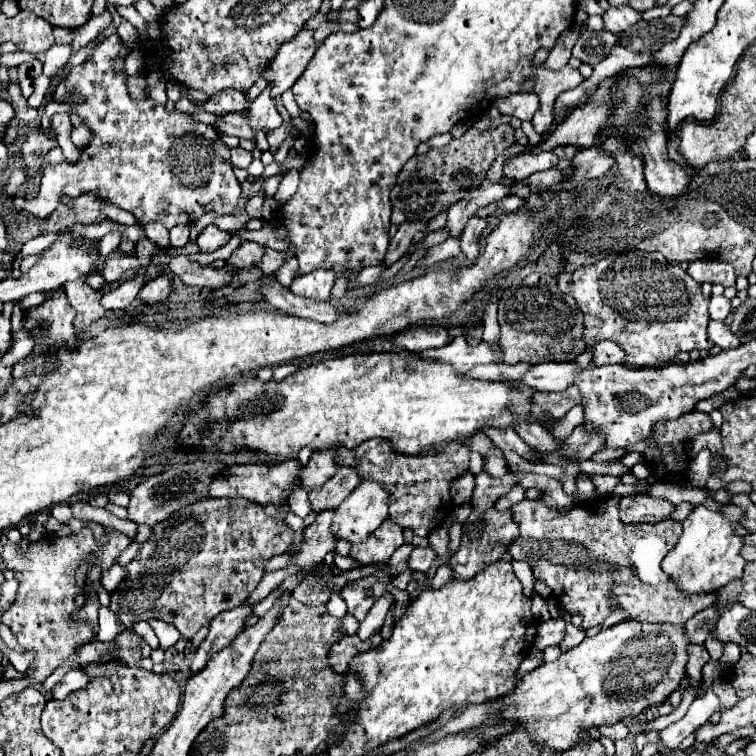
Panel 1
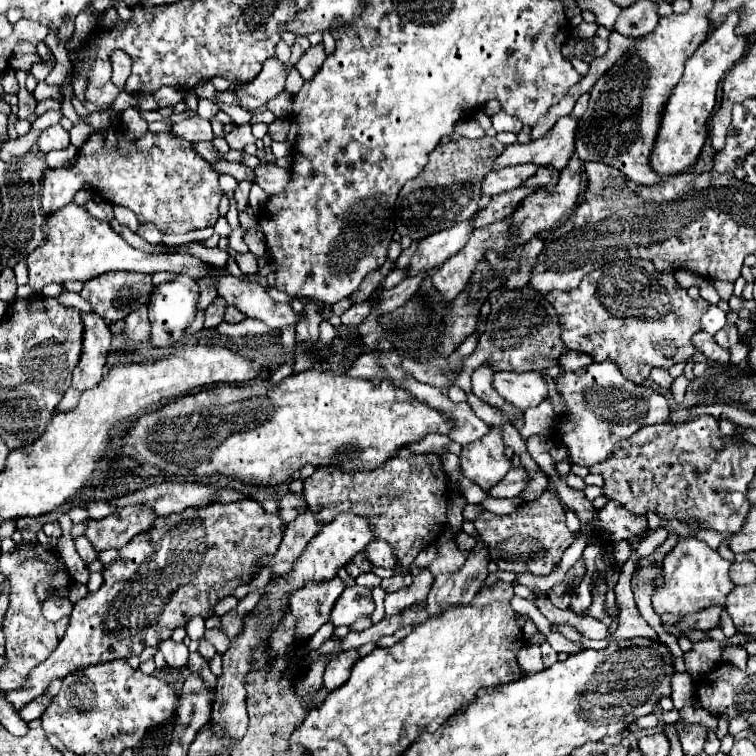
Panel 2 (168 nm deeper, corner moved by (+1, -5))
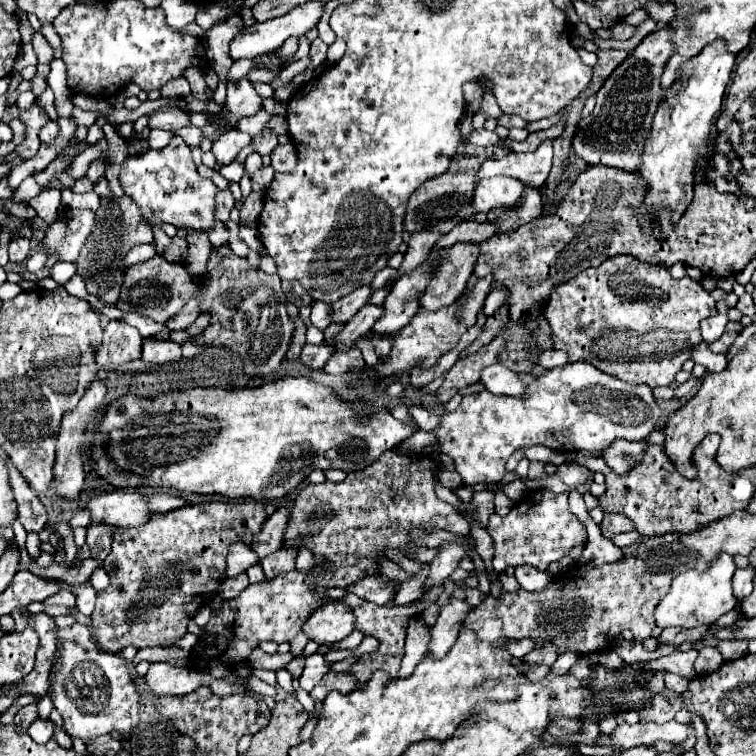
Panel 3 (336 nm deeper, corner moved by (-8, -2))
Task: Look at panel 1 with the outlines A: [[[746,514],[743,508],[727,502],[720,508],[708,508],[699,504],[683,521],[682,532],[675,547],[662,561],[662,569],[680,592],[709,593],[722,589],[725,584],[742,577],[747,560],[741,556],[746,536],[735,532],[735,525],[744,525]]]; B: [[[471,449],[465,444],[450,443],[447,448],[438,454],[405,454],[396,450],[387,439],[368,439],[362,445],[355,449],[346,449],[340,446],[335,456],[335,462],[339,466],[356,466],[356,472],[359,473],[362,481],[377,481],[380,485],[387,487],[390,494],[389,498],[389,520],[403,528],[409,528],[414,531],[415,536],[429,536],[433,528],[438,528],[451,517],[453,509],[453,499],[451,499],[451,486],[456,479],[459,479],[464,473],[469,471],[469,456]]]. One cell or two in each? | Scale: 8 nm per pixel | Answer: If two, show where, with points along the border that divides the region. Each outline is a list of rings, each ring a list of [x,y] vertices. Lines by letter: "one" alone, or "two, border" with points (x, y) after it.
A: one
B: one

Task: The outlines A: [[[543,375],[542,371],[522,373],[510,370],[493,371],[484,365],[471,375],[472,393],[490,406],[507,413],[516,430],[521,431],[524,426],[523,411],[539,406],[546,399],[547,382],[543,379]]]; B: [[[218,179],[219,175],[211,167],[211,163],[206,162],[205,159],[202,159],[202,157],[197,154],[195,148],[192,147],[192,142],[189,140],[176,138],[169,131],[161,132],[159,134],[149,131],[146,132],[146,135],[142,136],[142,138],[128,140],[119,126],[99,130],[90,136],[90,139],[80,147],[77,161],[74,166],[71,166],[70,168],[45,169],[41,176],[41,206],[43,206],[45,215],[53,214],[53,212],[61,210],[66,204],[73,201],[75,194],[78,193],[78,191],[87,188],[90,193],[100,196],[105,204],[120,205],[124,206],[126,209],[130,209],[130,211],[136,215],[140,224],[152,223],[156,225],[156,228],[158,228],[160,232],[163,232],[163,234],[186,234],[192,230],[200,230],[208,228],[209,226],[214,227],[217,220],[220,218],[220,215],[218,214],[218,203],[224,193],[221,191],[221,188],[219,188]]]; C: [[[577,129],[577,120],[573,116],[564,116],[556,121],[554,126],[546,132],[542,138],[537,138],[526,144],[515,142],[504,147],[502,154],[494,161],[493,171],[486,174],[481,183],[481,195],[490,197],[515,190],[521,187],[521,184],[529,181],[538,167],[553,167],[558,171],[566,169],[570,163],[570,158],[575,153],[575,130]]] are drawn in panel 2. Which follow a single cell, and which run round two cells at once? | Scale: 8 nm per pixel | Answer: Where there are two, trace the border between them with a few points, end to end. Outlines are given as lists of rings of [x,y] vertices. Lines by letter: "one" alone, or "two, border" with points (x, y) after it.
A: two, border (493, 371), (491, 378), (492, 387), (508, 402), (516, 405), (522, 411)
B: one
C: two, border (537, 167), (533, 163), (522, 163), (509, 165), (493, 171)

